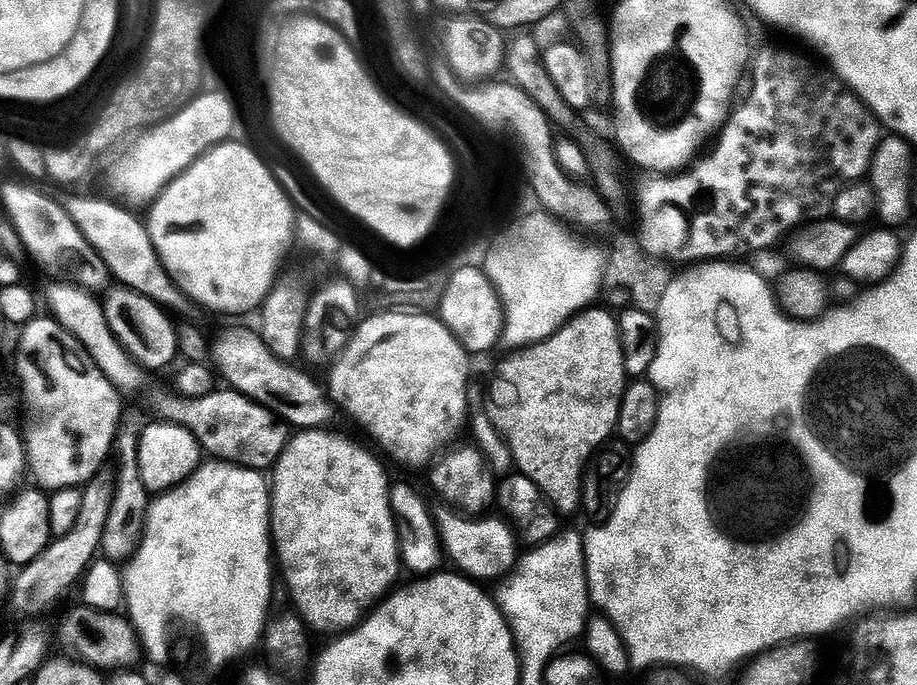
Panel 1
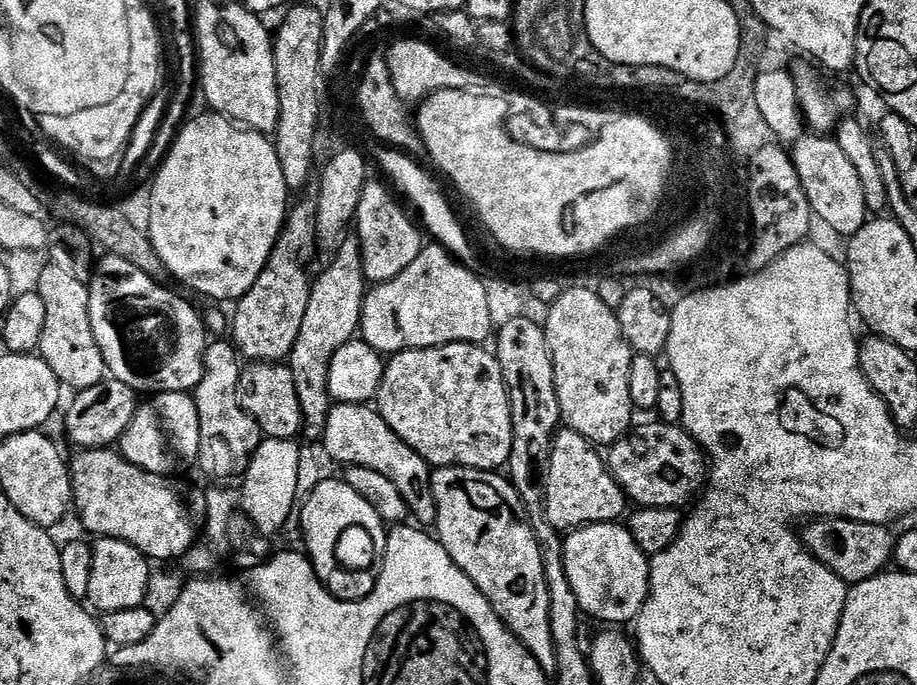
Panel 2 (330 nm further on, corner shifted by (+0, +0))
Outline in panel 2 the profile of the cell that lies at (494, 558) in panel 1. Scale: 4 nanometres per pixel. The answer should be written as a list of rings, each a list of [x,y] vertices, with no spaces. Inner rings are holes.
[[[623,523],[585,524],[582,528],[569,531],[563,537],[564,569],[566,578],[570,578],[570,586],[580,603],[580,611],[585,617],[593,616],[602,620],[606,626],[631,625],[639,616],[642,606],[648,597],[650,582],[650,557],[634,542],[631,532]]]

